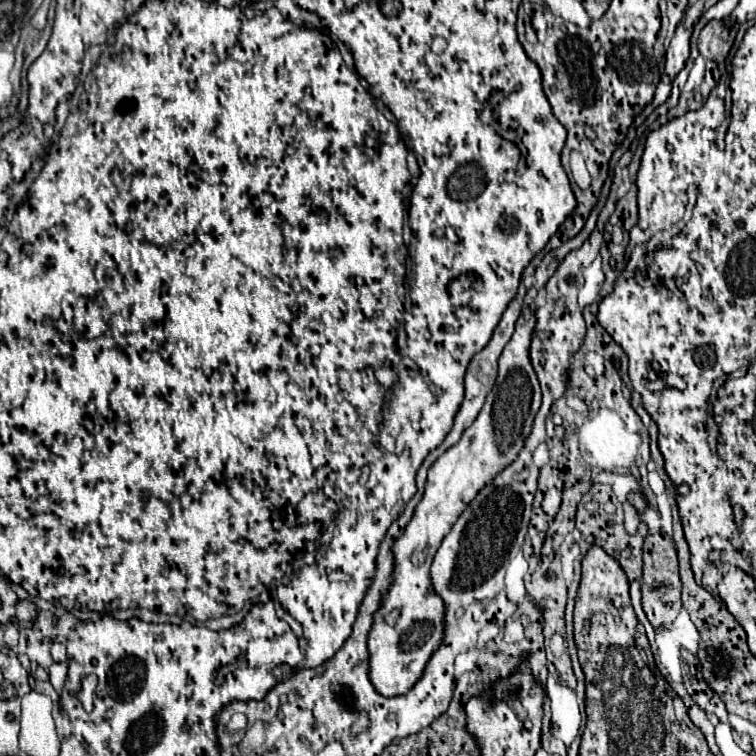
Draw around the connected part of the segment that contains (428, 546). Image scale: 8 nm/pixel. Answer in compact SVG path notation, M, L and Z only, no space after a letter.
M527 297L527 303L521 309L519 321L515 323L515 333L513 333L511 341L505 345L505 349L503 349L503 353L499 357L499 375L497 375L497 381L495 381L491 393L487 395L487 401L485 401L481 413L477 415L473 425L463 433L459 443L449 447L431 465L425 495L423 495L421 503L417 505L415 515L413 515L411 523L407 525L405 533L395 541L395 547L393 547L393 553L395 553L393 585L385 593L383 605L377 611L377 615L381 615L383 621L375 621L373 629L371 629L371 635L369 635L369 653L371 653L371 673L369 673L369 677L371 677L373 687L383 697L397 697L397 695L409 693L413 689L415 681L419 681L419 677L423 675L423 669L427 667L427 661L431 659L435 649L439 649L439 645L443 643L445 605L443 605L443 601L439 601L439 595L435 593L435 589L431 589L431 577L429 577L429 567L431 567L431 561L435 557L435 551L439 549L443 537L451 531L453 523L457 521L461 511L467 507L467 503L473 501L475 495L517 457L517 453L521 451L521 447L523 447L523 443L525 443L525 439L527 439L527 435L531 431L535 413L537 413L537 409L541 405L539 381L537 381L537 375L535 375L531 359L529 359L529 345L531 345L535 321L537 321L535 303L531 301L531 297Z

